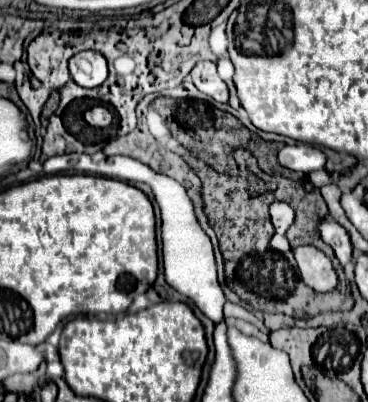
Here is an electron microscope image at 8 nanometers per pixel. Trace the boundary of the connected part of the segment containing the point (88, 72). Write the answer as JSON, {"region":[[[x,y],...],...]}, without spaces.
{"region":[[[93,50],[79,52],[69,60],[69,74],[79,86],[97,88],[107,80],[107,60]]]}

